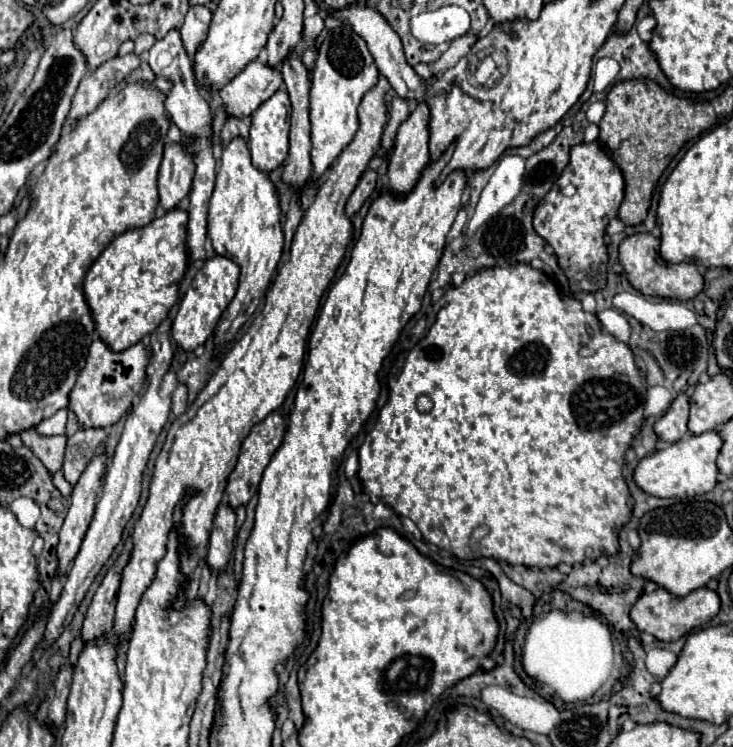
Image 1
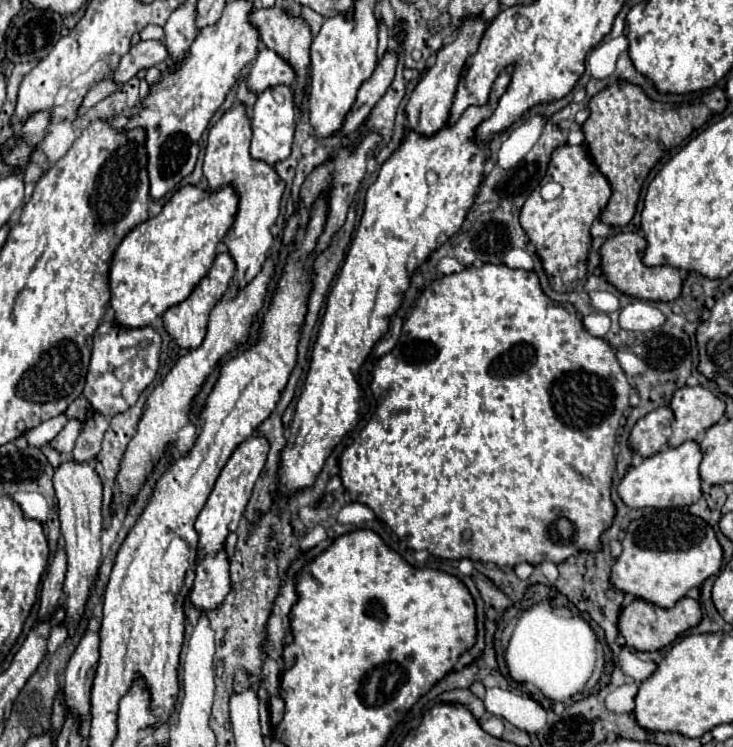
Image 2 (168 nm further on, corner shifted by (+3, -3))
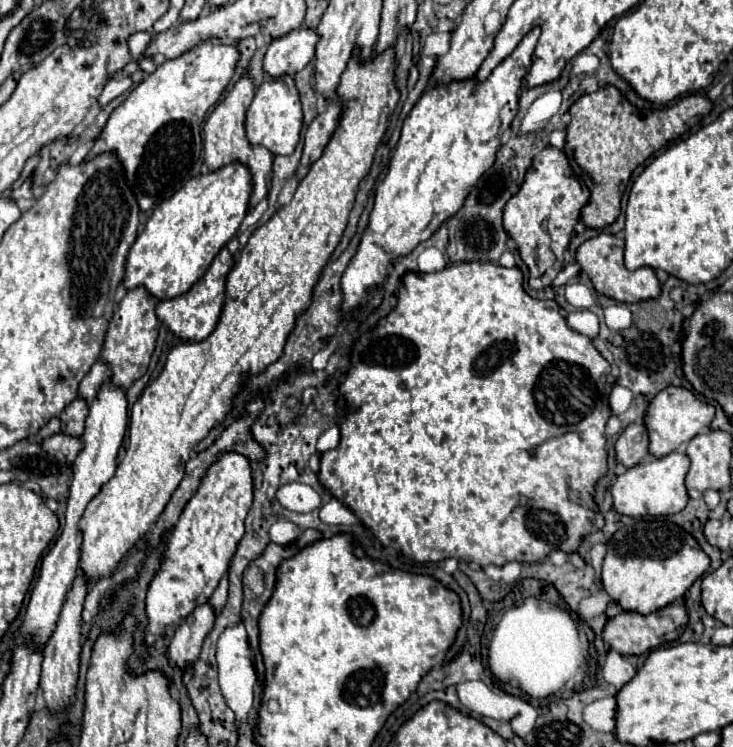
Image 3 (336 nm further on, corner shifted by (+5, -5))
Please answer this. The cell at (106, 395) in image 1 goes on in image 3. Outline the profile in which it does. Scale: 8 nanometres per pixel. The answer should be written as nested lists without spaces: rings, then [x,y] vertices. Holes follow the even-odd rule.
[[[138,287],[126,293],[126,297],[118,303],[118,309],[114,311],[108,323],[100,359],[110,367],[112,377],[116,377],[116,385],[120,385],[120,389],[124,391],[132,387],[138,379],[142,379],[148,371],[158,339],[158,317],[154,309],[156,309],[156,299],[152,299],[142,287]]]

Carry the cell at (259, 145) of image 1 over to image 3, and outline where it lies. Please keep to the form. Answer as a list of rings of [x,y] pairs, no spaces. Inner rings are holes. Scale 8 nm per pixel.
[[[290,75],[280,79],[266,79],[246,113],[246,137],[252,145],[266,147],[272,155],[292,155],[296,143],[300,139],[302,129],[302,107],[298,99],[298,91],[294,87],[294,79]]]

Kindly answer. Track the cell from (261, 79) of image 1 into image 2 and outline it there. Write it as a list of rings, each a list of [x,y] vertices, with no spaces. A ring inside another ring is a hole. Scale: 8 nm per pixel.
[[[262,49],[248,71],[248,87],[254,93],[262,93],[266,87],[292,85],[294,79],[296,79],[294,67],[270,49]]]

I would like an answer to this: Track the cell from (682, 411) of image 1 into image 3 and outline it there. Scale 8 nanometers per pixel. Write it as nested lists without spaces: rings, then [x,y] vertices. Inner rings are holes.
[[[634,421],[616,441],[616,461],[626,467],[634,467],[648,455],[648,445],[650,437],[644,421]]]

